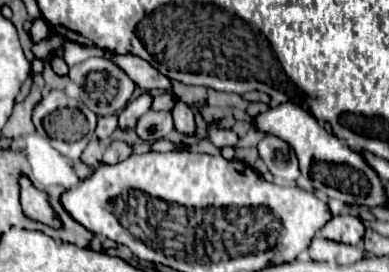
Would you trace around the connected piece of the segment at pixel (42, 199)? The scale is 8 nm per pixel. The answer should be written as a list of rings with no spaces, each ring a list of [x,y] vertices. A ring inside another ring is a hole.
[[[23,173],[19,177],[19,195],[21,195],[21,209],[29,219],[45,223],[53,229],[61,227],[61,221],[49,203],[49,195],[45,191],[39,191]]]

